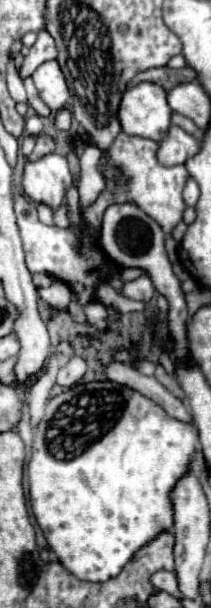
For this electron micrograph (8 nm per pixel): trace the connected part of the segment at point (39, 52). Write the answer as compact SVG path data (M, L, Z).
M41 30L37 42L31 46L29 54L25 56L25 60L23 60L21 68L19 68L19 76L21 78L29 78L39 64L43 64L47 60L53 60L53 58L57 58L55 42L53 42L53 38L45 30Z

